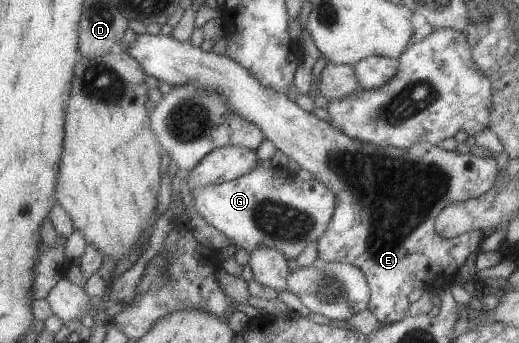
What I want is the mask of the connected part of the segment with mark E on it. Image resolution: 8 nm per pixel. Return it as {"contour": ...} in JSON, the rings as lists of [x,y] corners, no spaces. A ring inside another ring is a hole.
{"contour":[[[139,34],[131,46],[127,46],[126,53],[139,62],[146,75],[171,86],[191,84],[195,88],[221,94],[233,114],[257,126],[265,140],[269,140],[287,159],[297,162],[301,169],[310,172],[315,180],[319,180],[327,190],[333,192],[335,210],[323,236],[319,236],[316,242],[316,256],[323,262],[351,264],[361,270],[370,288],[366,309],[381,325],[399,322],[405,316],[410,305],[407,295],[412,289],[448,287],[467,256],[479,250],[483,235],[446,239],[434,235],[434,224],[445,204],[466,201],[493,188],[499,172],[492,156],[480,158],[471,153],[457,154],[426,142],[411,144],[405,149],[359,142],[349,138],[327,121],[317,119],[313,113],[301,109],[286,94],[275,92],[273,88],[263,88],[247,70],[225,55],[201,51],[189,41],[177,42],[170,34]]]}

